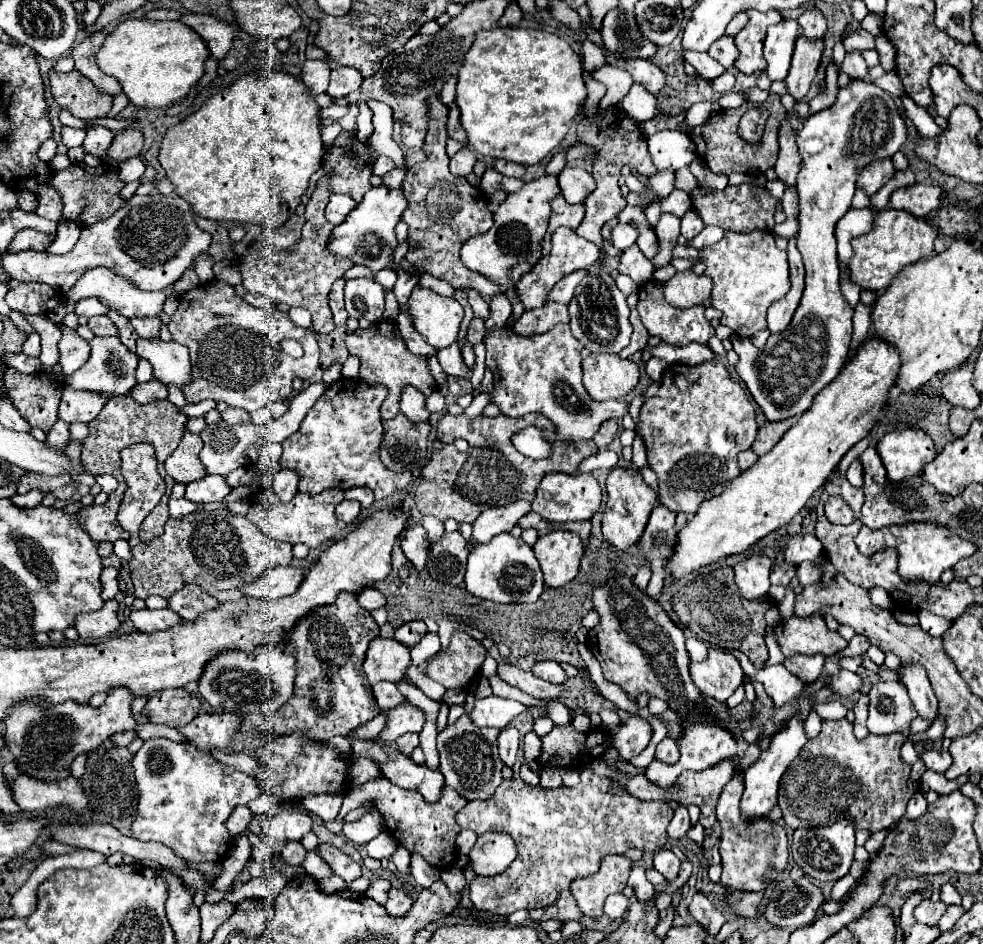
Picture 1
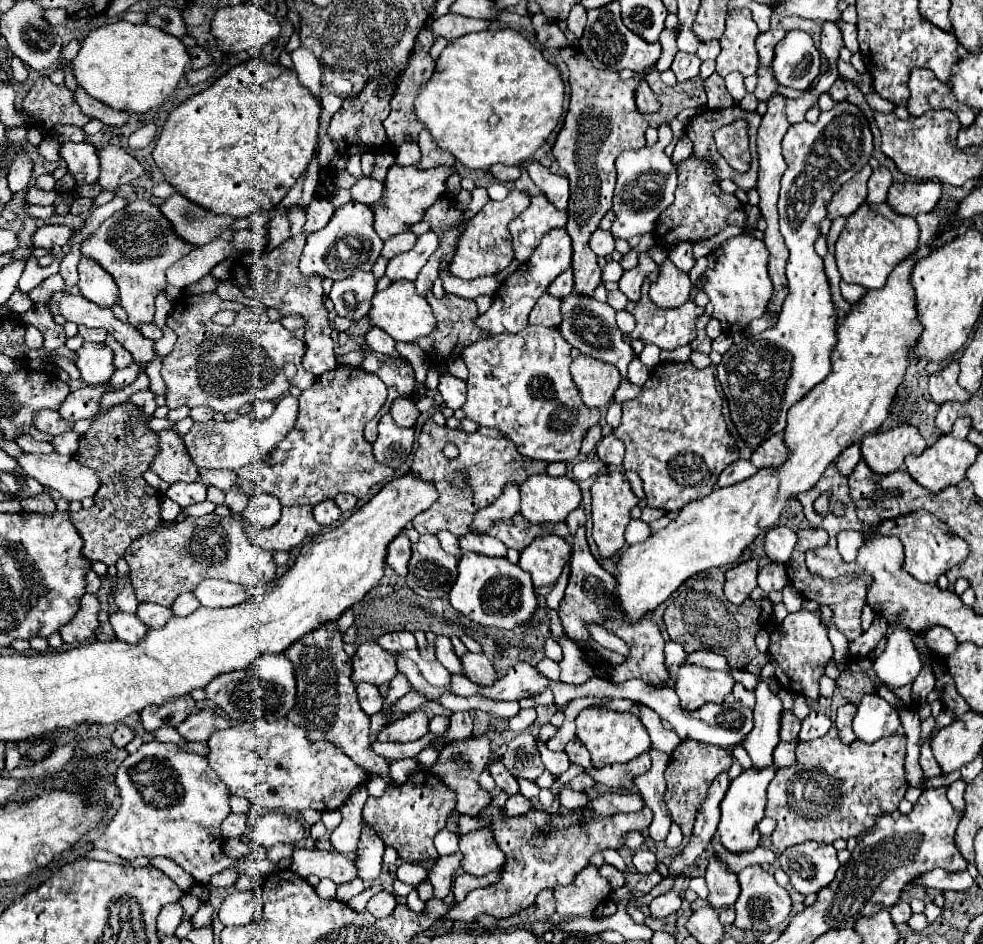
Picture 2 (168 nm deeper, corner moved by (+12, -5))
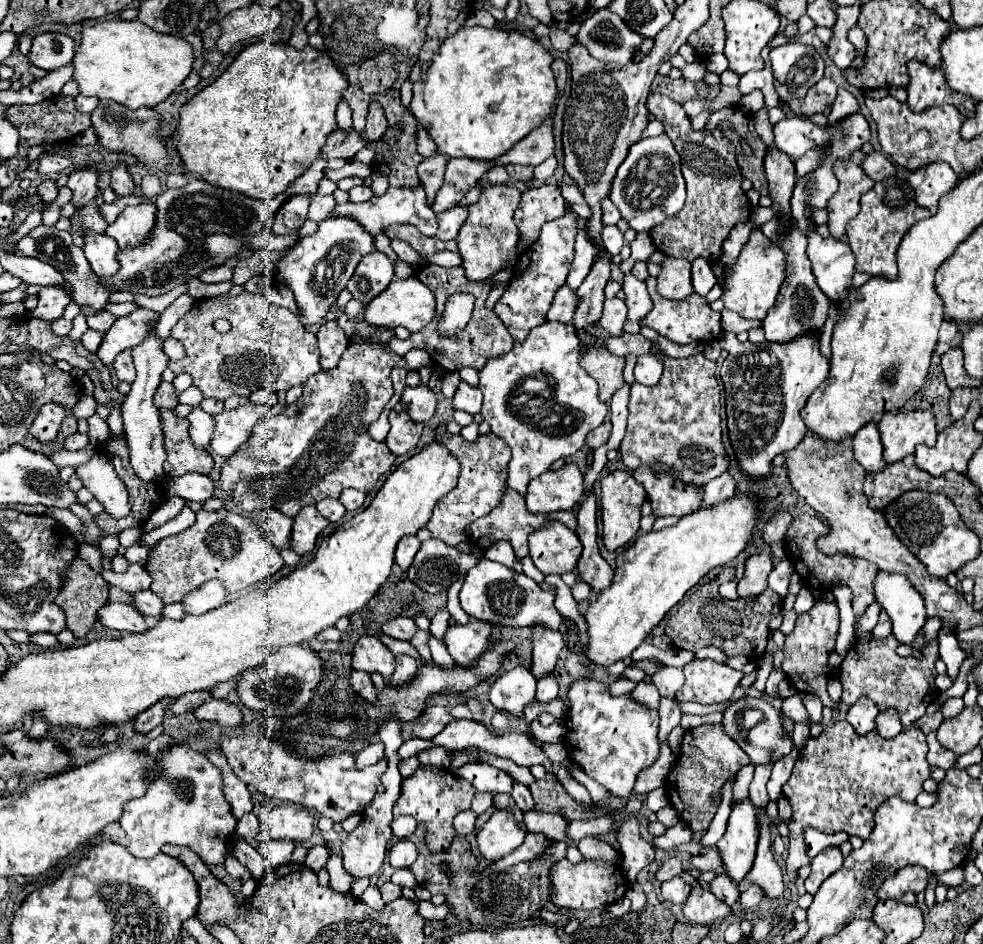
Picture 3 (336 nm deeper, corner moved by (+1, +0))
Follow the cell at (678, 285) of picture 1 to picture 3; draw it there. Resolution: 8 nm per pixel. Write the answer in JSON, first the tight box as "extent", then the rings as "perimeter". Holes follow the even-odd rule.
{"extent":[657,256,693,300],"perimeter":[[[665,256],[663,264],[661,264],[661,274],[657,276],[657,292],[659,292],[663,298],[667,298],[667,300],[683,300],[683,298],[691,296],[691,294],[693,294],[693,284],[691,284],[691,262]]]}

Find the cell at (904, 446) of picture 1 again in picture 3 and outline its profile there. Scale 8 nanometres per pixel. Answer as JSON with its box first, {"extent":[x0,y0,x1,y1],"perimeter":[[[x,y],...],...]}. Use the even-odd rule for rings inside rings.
{"extent":[877,410,937,464],"perimeter":[[[923,410],[887,412],[877,428],[881,428],[883,460],[887,464],[899,462],[905,456],[915,454],[917,444],[933,446],[937,440],[935,418],[931,412]]]}

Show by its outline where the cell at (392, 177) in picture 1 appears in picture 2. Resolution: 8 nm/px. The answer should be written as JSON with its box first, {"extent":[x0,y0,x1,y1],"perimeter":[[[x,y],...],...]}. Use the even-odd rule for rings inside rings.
{"extent":[350,177,384,205],"perimeter":[[[364,177],[364,179],[356,181],[356,185],[350,187],[350,195],[352,195],[350,199],[356,201],[356,203],[372,205],[374,201],[380,199],[380,195],[382,195],[382,187],[384,187],[384,185],[382,185],[380,181],[374,181],[374,179]]]}

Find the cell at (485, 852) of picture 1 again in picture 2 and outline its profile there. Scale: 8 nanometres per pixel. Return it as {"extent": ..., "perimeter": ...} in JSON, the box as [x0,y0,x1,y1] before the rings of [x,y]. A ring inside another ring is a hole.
{"extent":[460,827,504,875],"perimeter":[[[490,827],[462,835],[460,851],[464,853],[462,867],[470,875],[486,875],[504,865],[504,853],[498,847]]]}

